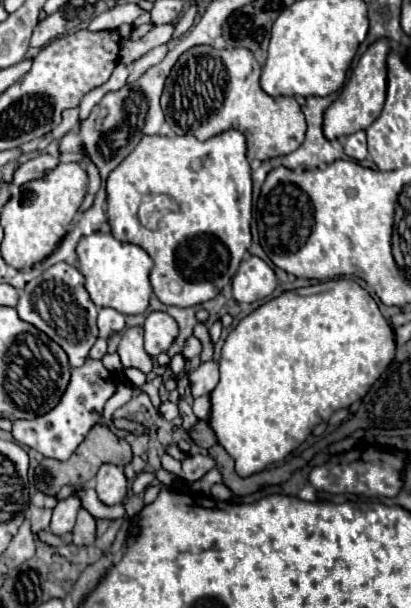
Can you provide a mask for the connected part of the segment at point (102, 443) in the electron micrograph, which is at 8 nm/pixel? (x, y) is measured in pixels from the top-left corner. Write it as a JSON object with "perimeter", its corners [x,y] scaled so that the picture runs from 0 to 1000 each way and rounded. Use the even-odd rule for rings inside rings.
{"perimeter":[[[238,696],[238,699],[229,699],[229,702],[219,706],[219,712],[214,712],[209,722],[195,729],[195,735],[175,745],[170,755],[161,755],[161,758],[102,755],[97,765],[88,768],[83,791],[88,791],[92,808],[102,808],[102,811],[112,811],[112,814],[136,814],[156,798],[204,798],[204,794],[214,794],[214,791],[234,781],[234,775],[238,775],[238,768],[243,768],[248,762],[273,762],[273,765],[302,768],[302,765],[311,765],[316,758],[321,758],[321,738],[316,738],[316,732],[311,732],[302,722],[282,719],[282,715],[268,709],[263,699],[243,699],[243,696]]]}

